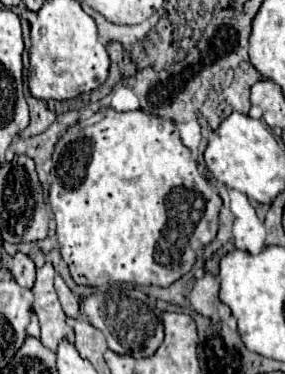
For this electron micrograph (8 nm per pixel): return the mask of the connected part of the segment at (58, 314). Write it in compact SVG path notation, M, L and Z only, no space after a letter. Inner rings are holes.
M49 262L37 270L37 280L33 286L33 294L35 294L33 308L41 324L41 344L55 352L61 340L67 340L73 344L75 336L59 304L59 298L53 286L53 278L55 278L55 268Z

